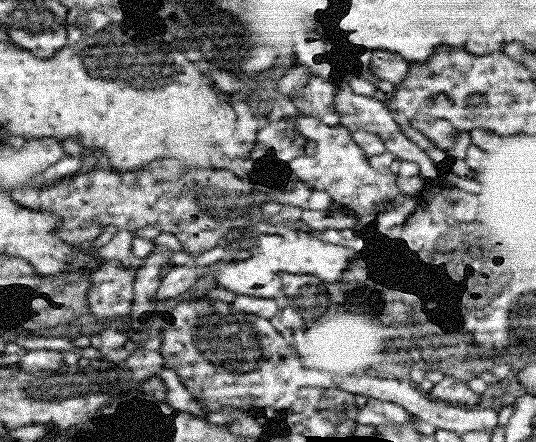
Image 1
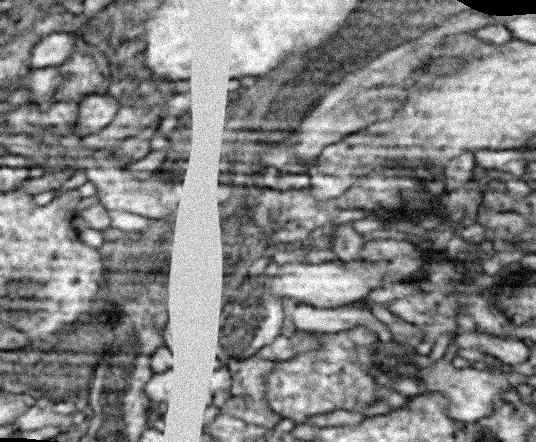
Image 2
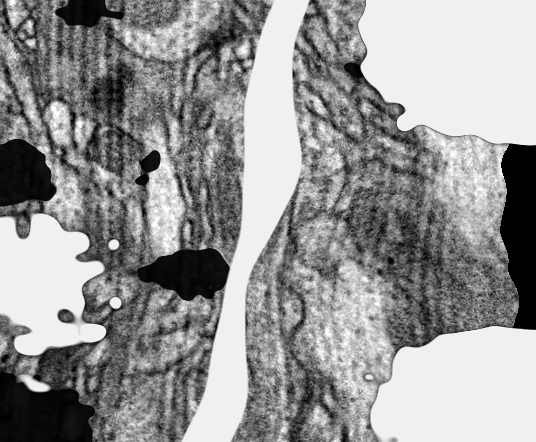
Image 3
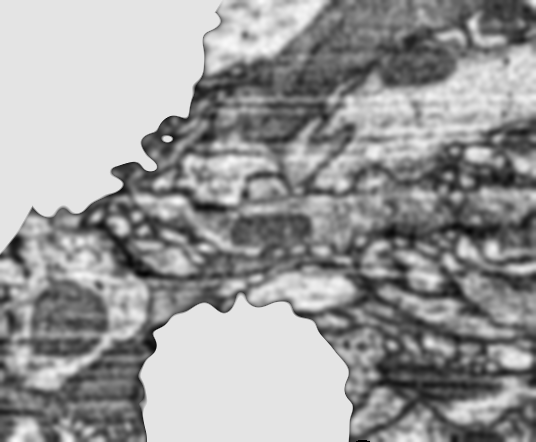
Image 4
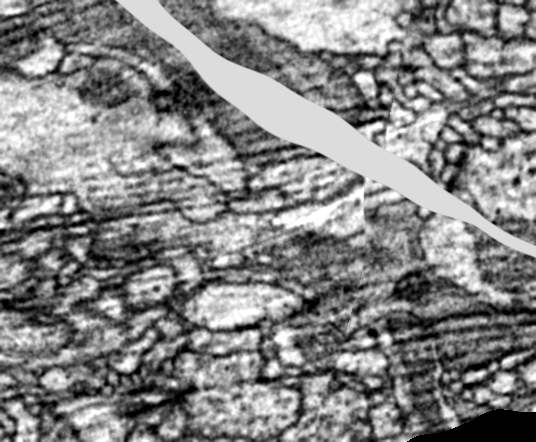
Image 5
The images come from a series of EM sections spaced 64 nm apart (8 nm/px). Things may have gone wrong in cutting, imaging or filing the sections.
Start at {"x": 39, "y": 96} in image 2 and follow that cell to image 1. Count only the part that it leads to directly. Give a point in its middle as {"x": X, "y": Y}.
{"x": 478, "y": 43}

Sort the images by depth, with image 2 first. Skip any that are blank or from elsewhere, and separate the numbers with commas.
2, 5, 4, 3, 1

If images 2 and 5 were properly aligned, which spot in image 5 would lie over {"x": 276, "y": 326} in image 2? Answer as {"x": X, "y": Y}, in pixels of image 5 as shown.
{"x": 277, "y": 347}

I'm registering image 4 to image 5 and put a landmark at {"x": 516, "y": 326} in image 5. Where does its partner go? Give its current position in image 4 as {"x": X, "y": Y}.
{"x": 58, "y": 387}

